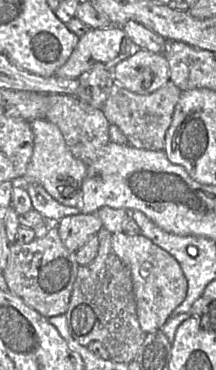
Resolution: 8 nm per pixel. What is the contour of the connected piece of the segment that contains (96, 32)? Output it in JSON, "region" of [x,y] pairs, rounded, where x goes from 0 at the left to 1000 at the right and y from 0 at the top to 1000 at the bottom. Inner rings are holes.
{"region":[[[546,68],[421,76],[366,100],[338,143],[245,205],[366,214],[440,173],[477,173],[519,186],[551,168],[602,154],[634,124]]]}

